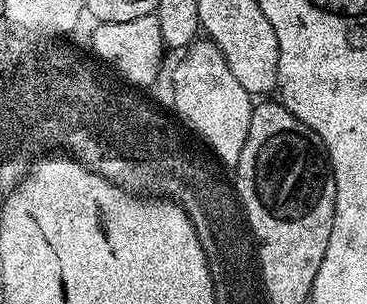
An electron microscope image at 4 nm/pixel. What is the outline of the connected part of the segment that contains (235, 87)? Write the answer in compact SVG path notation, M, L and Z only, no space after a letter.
M210 40L201 41L194 41L180 55L182 58L173 70L173 106L177 109L176 117L198 134L196 137L222 167L233 168L239 160L239 152L243 152L255 102L243 84L235 80L231 68L227 68L227 60L223 60L223 52L219 52L217 45Z

